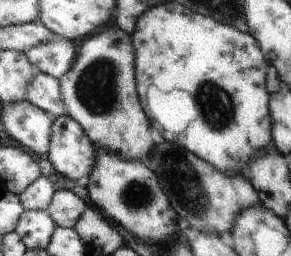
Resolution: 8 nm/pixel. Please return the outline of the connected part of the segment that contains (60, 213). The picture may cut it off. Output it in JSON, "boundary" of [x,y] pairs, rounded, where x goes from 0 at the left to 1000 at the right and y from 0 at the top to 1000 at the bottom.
{"boundary":[[[203,730],[168,824],[206,887],[261,895],[302,809],[302,797],[289,789],[289,773],[268,766],[261,750]]]}

